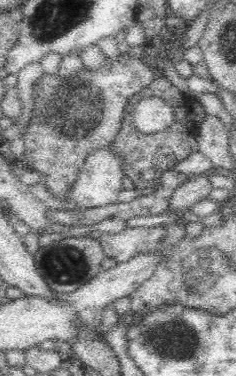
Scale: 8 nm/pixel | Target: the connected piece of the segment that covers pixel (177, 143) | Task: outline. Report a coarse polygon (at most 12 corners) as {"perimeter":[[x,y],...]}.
{"perimeter":[[152,78],[134,96],[162,98],[174,122],[140,132],[126,108],[114,144],[136,188],[160,188],[162,170],[200,150],[194,100]]}

